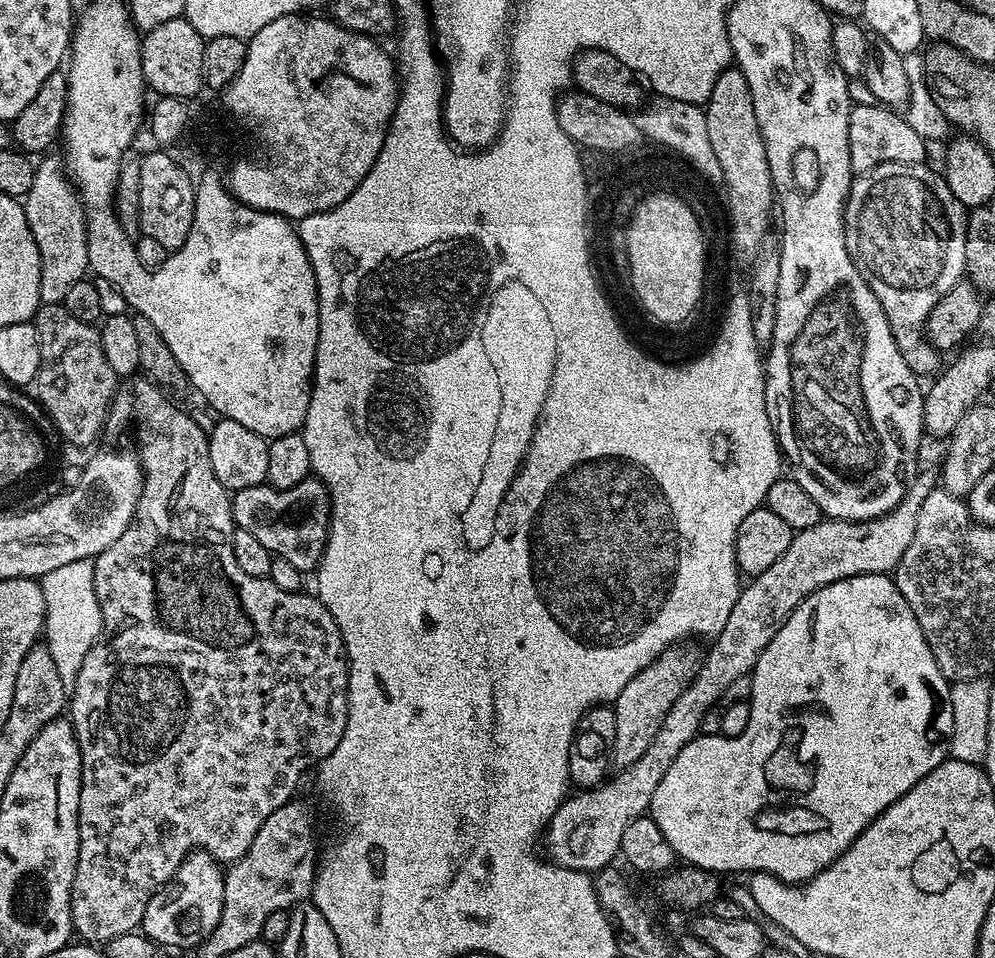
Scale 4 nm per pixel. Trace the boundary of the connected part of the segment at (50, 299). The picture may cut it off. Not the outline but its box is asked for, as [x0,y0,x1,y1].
[23,154,89,304]

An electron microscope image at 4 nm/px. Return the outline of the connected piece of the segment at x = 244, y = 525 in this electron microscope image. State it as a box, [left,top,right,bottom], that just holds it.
[230,478,332,574]

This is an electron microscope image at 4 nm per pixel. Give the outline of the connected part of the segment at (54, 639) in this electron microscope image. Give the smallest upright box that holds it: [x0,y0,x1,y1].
[39,560,102,685]

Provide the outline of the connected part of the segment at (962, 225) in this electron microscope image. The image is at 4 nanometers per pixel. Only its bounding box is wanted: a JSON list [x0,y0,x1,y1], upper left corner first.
[844,162,968,337]

